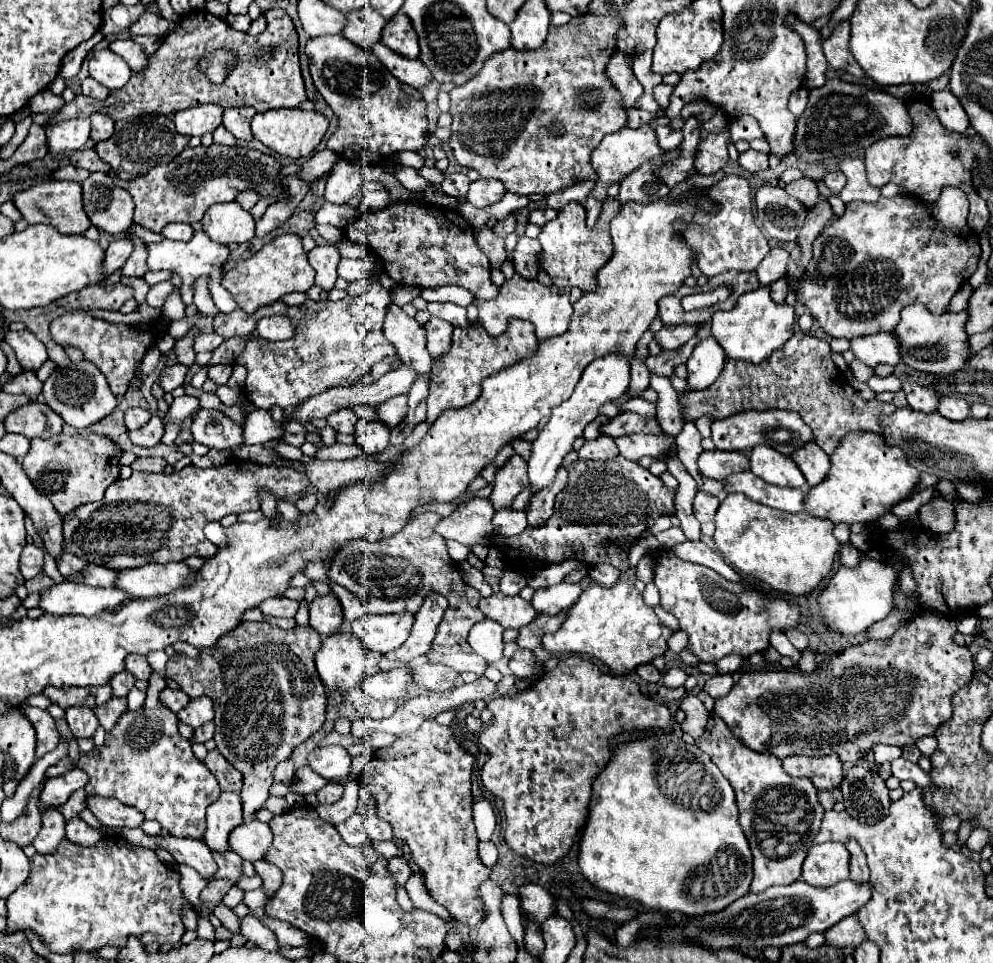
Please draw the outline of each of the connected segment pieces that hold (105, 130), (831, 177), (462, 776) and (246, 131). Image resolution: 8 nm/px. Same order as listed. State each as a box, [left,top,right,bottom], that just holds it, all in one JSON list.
[[90,113,114,143],[822,171,846,193],[360,721,490,925],[222,107,254,141]]

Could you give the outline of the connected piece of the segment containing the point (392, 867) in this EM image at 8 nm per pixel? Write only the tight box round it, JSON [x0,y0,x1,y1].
[388,855,412,885]

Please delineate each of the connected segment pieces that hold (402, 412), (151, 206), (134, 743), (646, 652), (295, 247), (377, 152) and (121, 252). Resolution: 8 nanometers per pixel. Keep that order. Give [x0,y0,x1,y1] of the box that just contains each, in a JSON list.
[[378,395,408,429],[116,143,290,233],[56,673,220,839],[542,583,672,675],[222,233,314,313],[306,35,426,165],[102,239,132,277]]

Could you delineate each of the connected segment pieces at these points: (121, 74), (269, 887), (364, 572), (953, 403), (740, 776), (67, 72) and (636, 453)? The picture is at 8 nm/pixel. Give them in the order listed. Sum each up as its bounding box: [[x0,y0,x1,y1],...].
[[90,49,132,89],[254,861,282,901],[328,513,486,677],[938,397,970,421],[696,715,824,893],[60,31,104,79],[614,435,676,461]]

